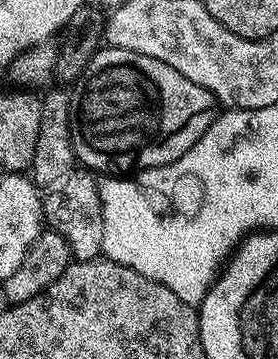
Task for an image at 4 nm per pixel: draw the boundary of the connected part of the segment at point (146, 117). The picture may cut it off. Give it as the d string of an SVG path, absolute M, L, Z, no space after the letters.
M102 47L71 89L73 156L97 175L155 171L191 151L218 113L218 103L211 93L199 83L191 83L187 75L179 75L175 67L167 67L151 55Z

